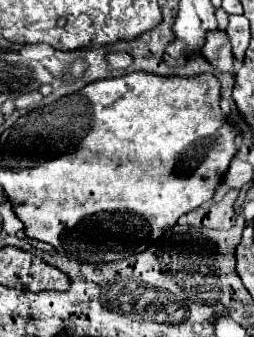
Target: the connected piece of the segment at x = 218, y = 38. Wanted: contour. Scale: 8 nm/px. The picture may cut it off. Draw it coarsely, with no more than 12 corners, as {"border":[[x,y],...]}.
{"border":[[207,34],[201,56],[217,70],[233,74],[229,36]]}

